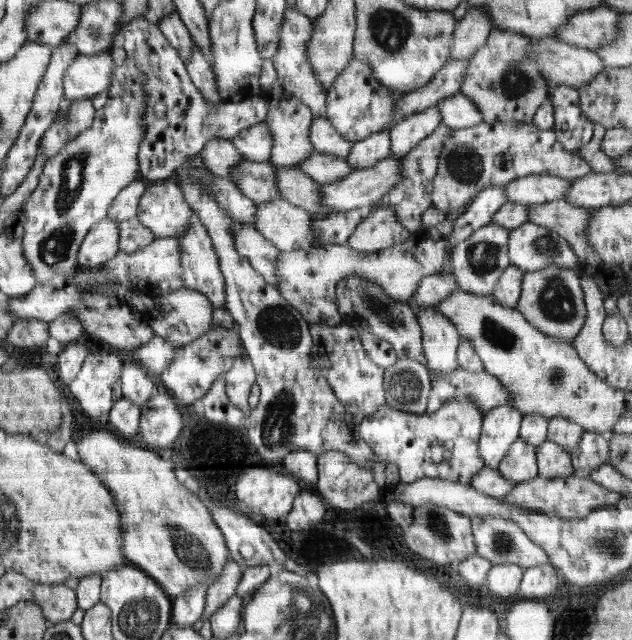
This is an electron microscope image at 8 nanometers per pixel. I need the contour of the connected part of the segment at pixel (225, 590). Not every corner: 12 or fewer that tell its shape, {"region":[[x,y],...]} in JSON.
{"region":[[228,561],[215,584],[207,587],[204,622],[231,598],[242,579]]}

